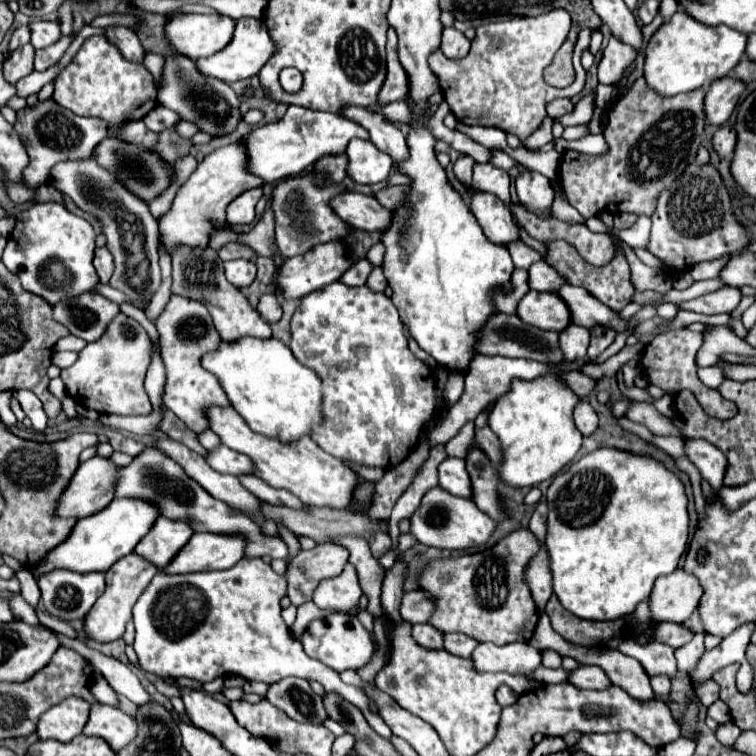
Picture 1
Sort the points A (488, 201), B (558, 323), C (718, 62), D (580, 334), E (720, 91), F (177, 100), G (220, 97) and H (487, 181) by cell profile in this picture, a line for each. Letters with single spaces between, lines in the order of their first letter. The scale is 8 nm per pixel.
A
B
C
D
E
F G
H

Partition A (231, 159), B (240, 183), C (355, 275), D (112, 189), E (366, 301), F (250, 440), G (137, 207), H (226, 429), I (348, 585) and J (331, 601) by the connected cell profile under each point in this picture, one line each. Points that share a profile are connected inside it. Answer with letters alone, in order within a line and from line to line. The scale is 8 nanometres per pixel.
A B
C
D G
E
F H
I J

